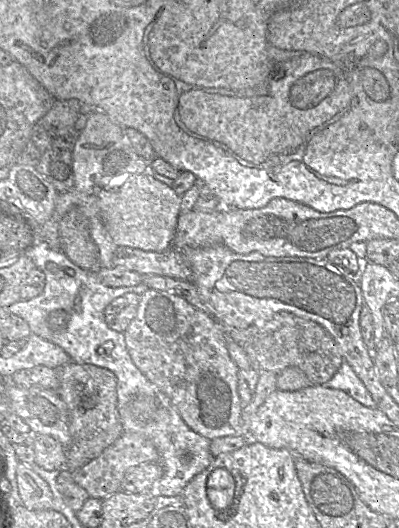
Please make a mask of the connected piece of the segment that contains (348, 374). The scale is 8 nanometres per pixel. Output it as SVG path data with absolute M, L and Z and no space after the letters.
M344 360L335 375L324 384L326 388L342 390L368 408L377 408L364 383Z

